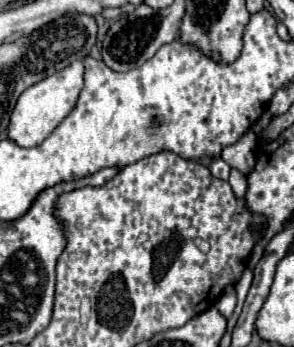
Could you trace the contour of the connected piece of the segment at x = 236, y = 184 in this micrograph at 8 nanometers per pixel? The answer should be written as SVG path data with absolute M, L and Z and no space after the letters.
M232 170L228 182L230 182L232 192L236 194L236 198L244 198L244 194L246 194L246 186L248 186L248 184L246 184L246 176L240 174L238 170Z

